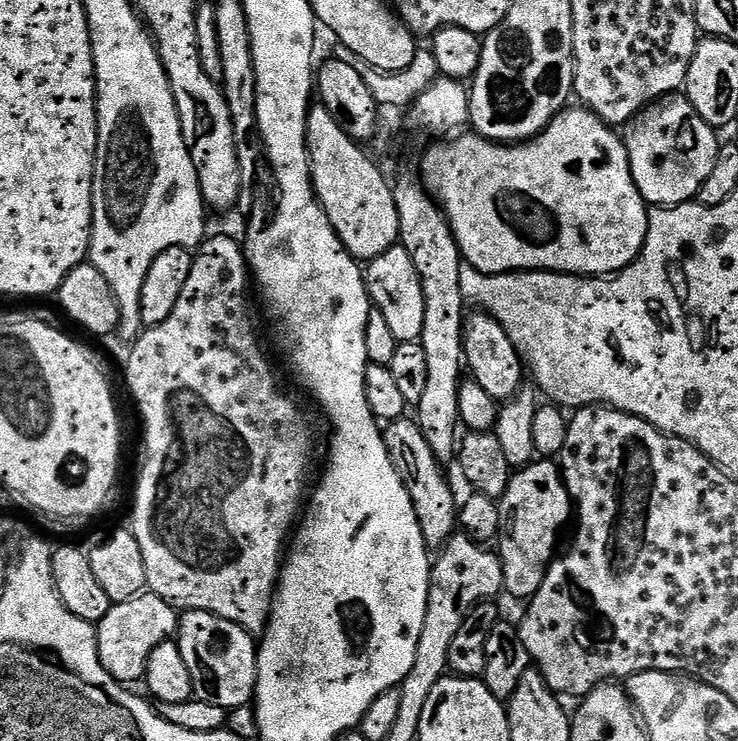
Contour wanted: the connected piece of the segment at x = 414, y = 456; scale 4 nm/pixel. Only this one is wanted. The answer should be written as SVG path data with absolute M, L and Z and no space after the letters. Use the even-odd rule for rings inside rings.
M415 419L391 421L383 429L383 434L388 452L410 494L410 502L414 502L414 514L418 518L418 526L422 526L422 538L428 543L429 549L443 548L458 528L458 496L456 500L443 470L440 469L443 468L441 460L436 457L434 450L430 450L430 442L426 442L426 434L422 434Z

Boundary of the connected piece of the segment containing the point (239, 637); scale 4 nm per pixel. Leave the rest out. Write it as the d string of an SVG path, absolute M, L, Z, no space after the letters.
M185 611L178 620L178 643L182 662L190 670L195 699L214 702L229 710L253 703L256 694L257 641L241 624L209 612Z

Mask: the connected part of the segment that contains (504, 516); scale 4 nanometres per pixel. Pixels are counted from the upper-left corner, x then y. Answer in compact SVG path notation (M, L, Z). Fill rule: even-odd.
M540 458L526 467L513 471L512 481L500 497L500 535L498 555L504 571L503 591L523 602L531 601L542 586L548 565L554 559L552 551L564 523L574 512L574 501L560 471L559 463Z

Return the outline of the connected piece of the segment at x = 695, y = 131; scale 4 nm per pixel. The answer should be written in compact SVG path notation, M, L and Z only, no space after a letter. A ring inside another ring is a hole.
M669 94L653 101L629 125L625 144L631 160L631 174L645 203L672 207L693 201L717 162L720 140L688 97Z

